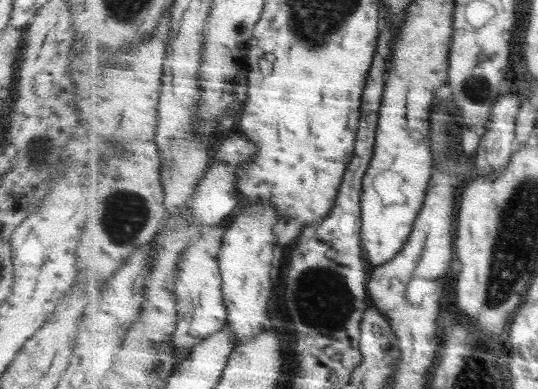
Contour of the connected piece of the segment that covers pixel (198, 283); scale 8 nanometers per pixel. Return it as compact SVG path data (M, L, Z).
M217 224L210 228L204 228L203 234L197 238L192 246L182 255L181 268L177 278L178 310L181 315L177 333L174 333L175 358L181 358L182 362L189 359L195 346L202 344L207 338L220 333L229 321L229 307L226 306L225 291L223 290L223 276L221 271L221 254L225 244L226 233L229 232L226 224Z

